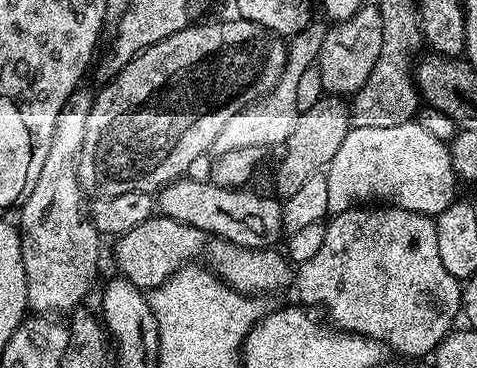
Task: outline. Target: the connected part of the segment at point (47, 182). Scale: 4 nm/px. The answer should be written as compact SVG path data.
M84 90L73 91L62 113L58 113L50 153L46 153L46 161L42 161L42 173L38 173L34 189L24 198L18 211L28 306L36 313L75 311L85 302L100 267L102 236L88 215L86 196L78 181L78 157L82 151L82 137L86 137L86 117L94 98L91 90Z

